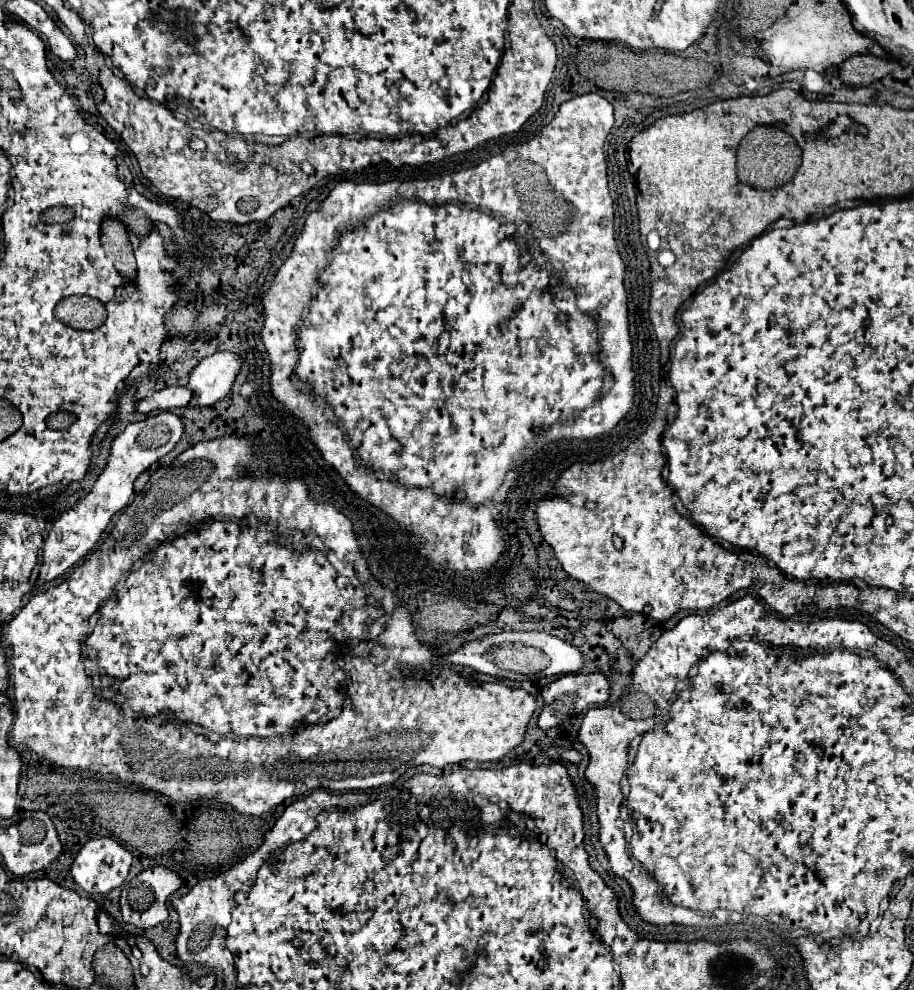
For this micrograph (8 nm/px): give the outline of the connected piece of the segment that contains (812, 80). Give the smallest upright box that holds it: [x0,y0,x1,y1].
[801,69,827,93]

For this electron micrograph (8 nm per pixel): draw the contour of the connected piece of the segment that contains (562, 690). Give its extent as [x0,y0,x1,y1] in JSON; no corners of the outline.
[539,673,611,727]

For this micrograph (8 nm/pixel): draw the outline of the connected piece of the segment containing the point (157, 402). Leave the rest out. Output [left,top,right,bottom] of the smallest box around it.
[137,385,191,413]

